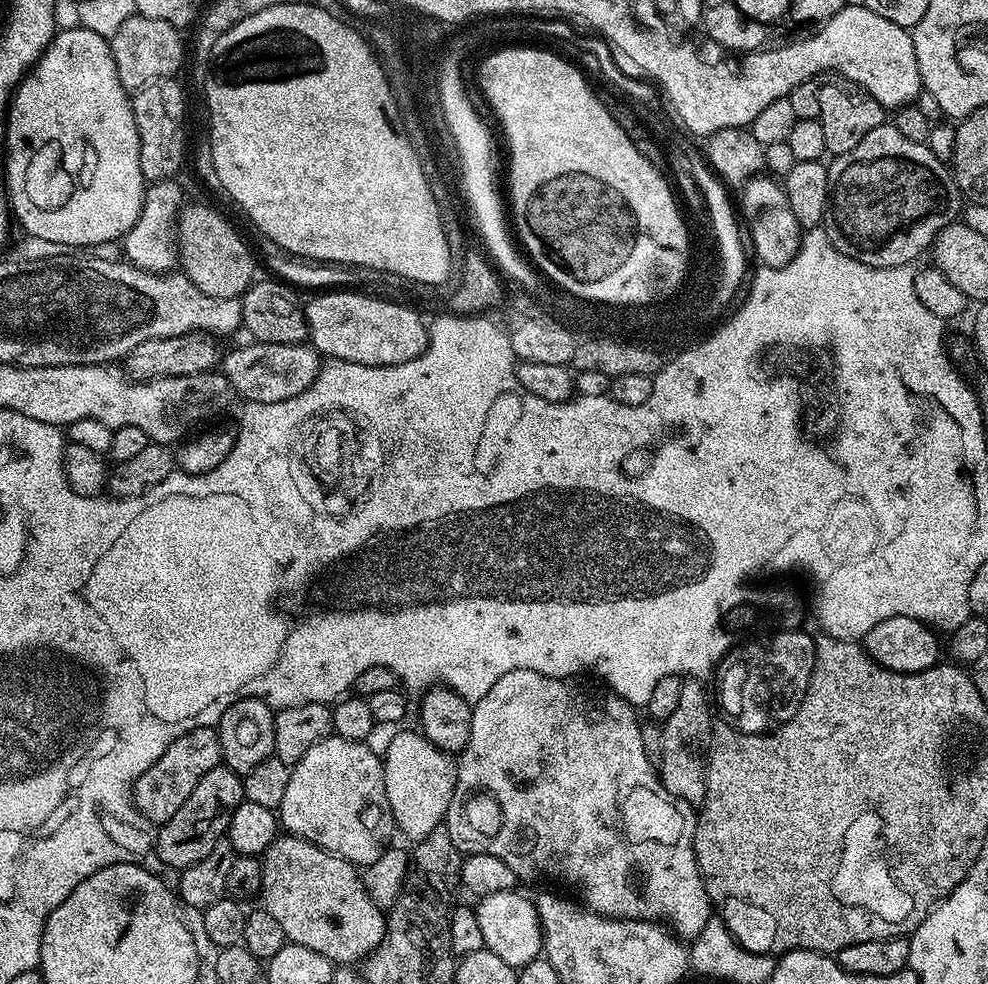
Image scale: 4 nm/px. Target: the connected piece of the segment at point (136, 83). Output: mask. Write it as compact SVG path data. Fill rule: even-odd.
M137 15L126 18L126 23L118 29L118 34L112 36L110 43L114 62L118 66L118 78L128 93L135 94L155 80L167 80L177 75L176 71L184 64L184 40L180 36L183 36L181 29L170 26L170 22L157 22L154 18Z

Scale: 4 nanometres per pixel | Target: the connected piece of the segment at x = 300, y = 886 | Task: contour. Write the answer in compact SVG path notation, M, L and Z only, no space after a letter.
M277 835L276 841L262 854L259 899L264 900L262 908L282 926L291 943L326 954L336 966L352 966L355 960L363 961L384 938L386 916L364 888L361 869L301 836Z

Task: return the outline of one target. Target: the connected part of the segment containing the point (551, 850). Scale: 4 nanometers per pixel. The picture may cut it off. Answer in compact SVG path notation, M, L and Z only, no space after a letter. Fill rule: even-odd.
M510 670L510 674L502 674L487 694L472 704L470 742L458 756L456 785L446 817L447 834L459 853L494 854L494 858L502 858L502 862L506 862L521 881L532 880L535 876L553 876L569 884L577 892L575 895L600 916L611 916L613 920L655 920L667 925L677 937L695 938L702 934L706 922L714 916L714 905L704 888L704 877L696 864L696 851L692 845L697 809L685 800L674 798L674 794L670 794L660 781L659 771L653 762L646 758L640 733L642 720L636 717L637 709L621 696L591 696L572 684L575 683L571 679L538 674L534 670Z

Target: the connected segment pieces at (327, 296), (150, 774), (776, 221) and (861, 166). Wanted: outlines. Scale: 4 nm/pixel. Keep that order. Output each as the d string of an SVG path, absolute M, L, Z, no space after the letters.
M324 290L312 301L304 304L304 313L308 323L308 340L311 347L321 357L345 360L362 366L394 366L418 358L428 349L429 325L412 308L404 304L395 304L392 300L379 300L376 296L363 296L360 290Z
M215 727L195 728L181 732L169 743L163 754L152 763L150 770L143 772L132 786L132 802L145 821L159 826L174 818L182 802L190 798L194 786L206 770L214 770L222 762L220 755L220 733Z
M757 174L747 180L739 192L738 212L742 217L743 227L752 239L751 251L756 252L759 263L765 268L786 266L786 262L790 262L798 254L802 229L794 218L794 210L790 210L790 202L783 187L771 175Z
M892 122L870 130L854 150L835 157L828 164L828 194L830 207L824 233L842 254L875 268L902 268L911 265L911 260L918 259L923 252L925 255L936 235L947 224L957 223L959 216L956 215L962 205L960 188L952 179L949 165L934 158L927 143L906 138Z

